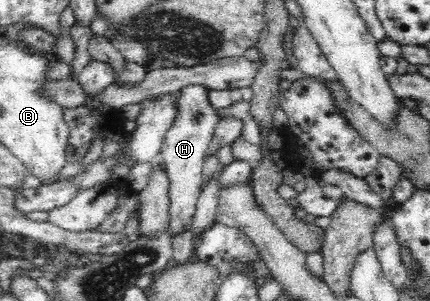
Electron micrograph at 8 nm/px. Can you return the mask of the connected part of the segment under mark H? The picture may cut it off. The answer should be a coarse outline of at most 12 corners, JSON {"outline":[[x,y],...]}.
{"outline":[[187,86],[160,153],[171,237],[189,228],[219,121],[210,89]]}

